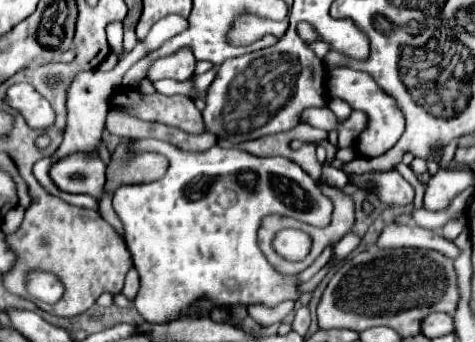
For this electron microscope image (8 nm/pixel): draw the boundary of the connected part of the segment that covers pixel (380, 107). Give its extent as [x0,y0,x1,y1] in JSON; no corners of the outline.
[327,68,405,156]

